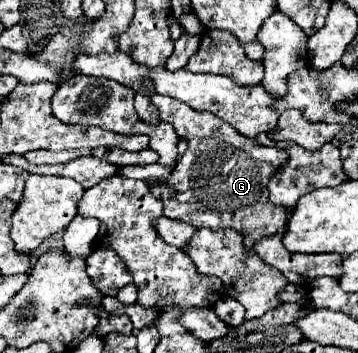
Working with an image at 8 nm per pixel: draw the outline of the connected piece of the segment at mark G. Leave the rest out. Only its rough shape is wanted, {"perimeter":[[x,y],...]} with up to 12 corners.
{"perimeter":[[146,95],[188,149],[164,215],[196,229],[282,233],[268,181],[288,163],[228,123]]}

